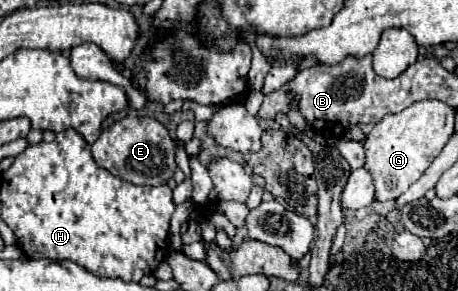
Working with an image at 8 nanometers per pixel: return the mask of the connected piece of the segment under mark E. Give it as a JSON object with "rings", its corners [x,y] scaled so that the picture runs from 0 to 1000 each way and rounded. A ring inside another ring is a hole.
{"rings":[[[269,402],[229,443],[199,498],[203,546],[221,574],[286,622],[290,636],[360,636],[386,581],[382,512],[386,498],[369,450],[334,402]]]}

